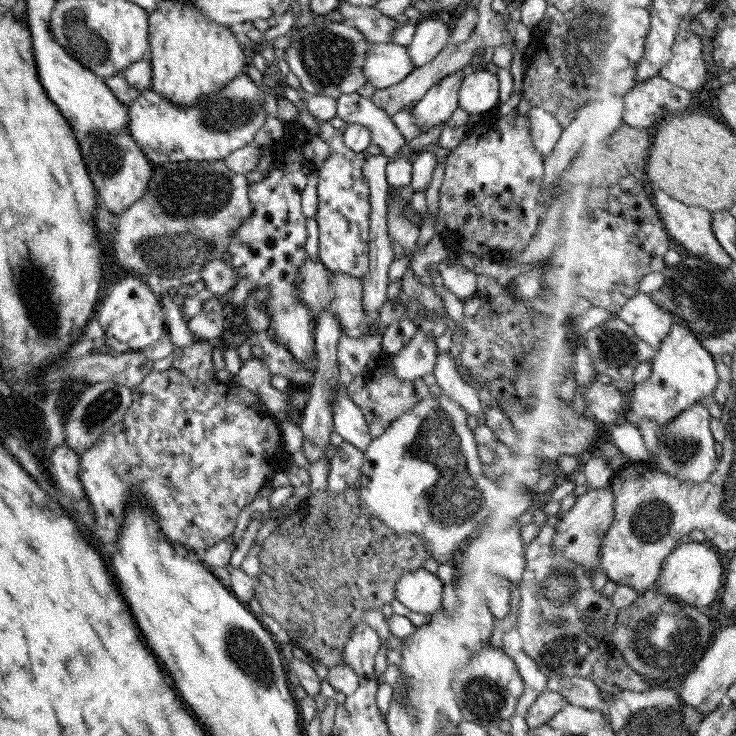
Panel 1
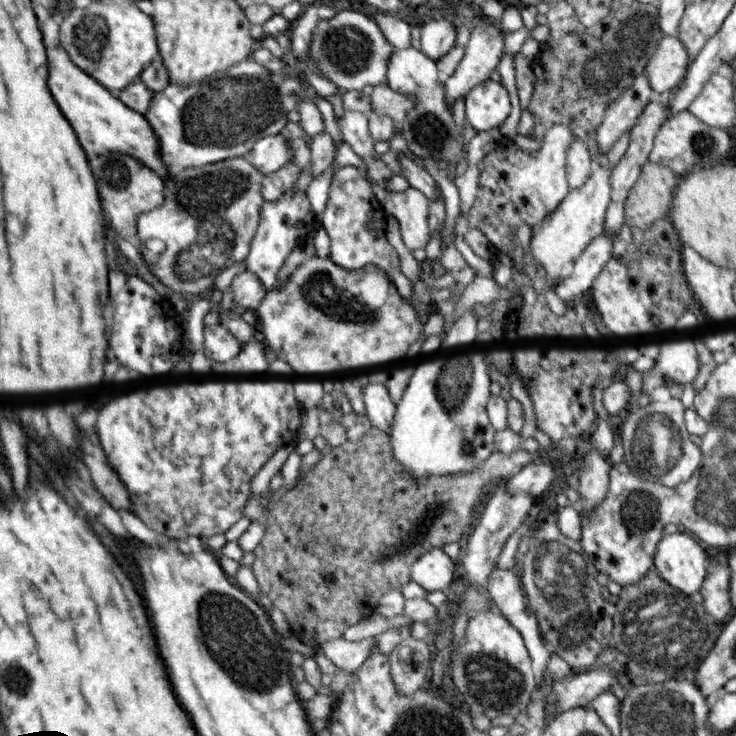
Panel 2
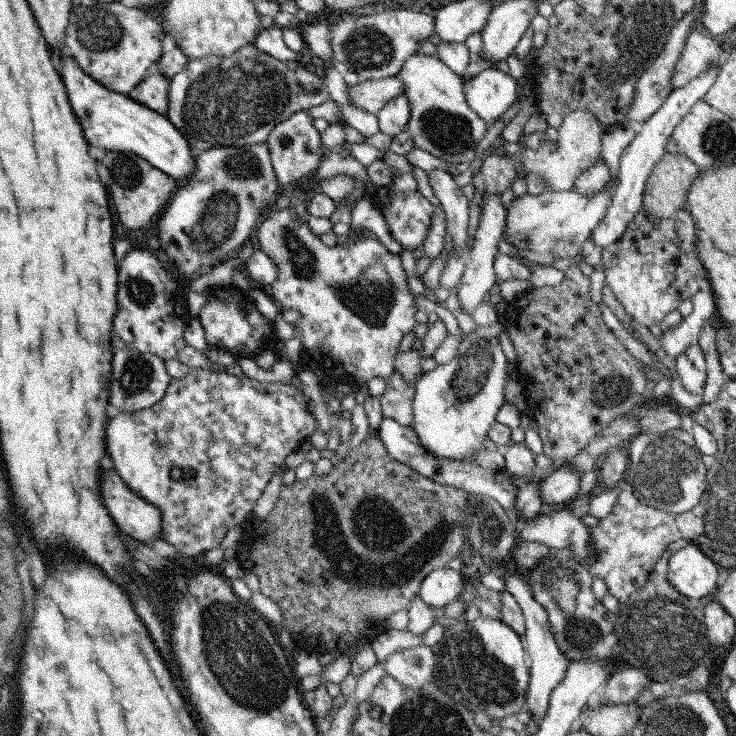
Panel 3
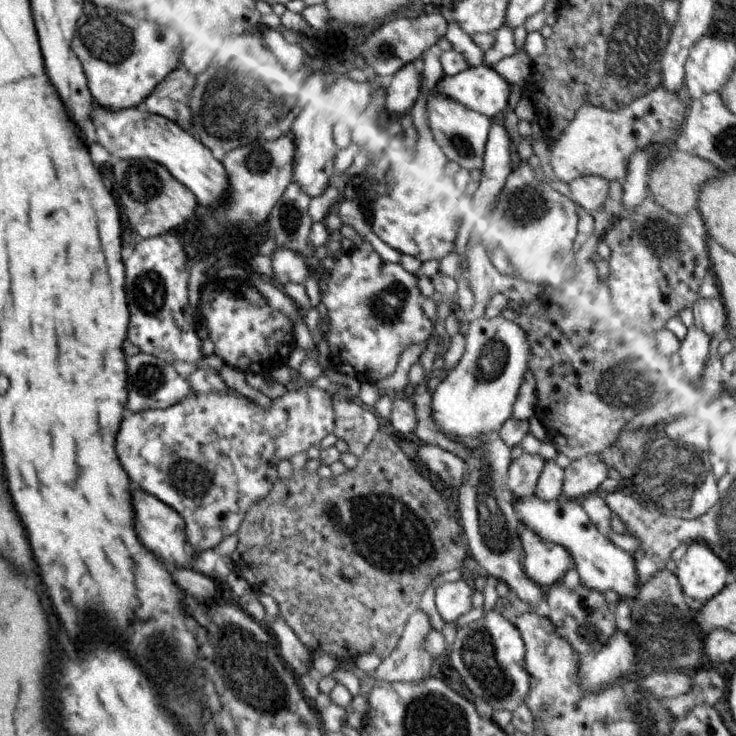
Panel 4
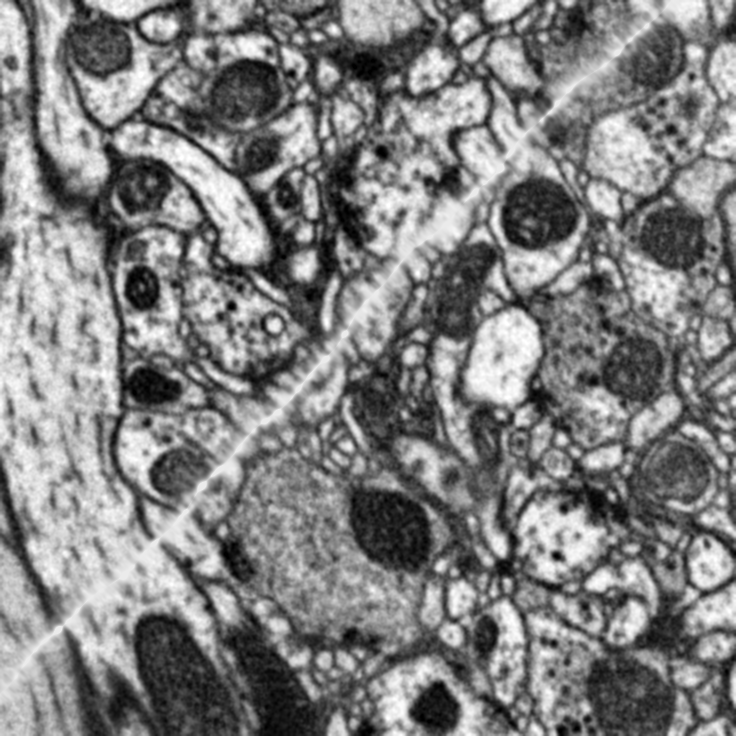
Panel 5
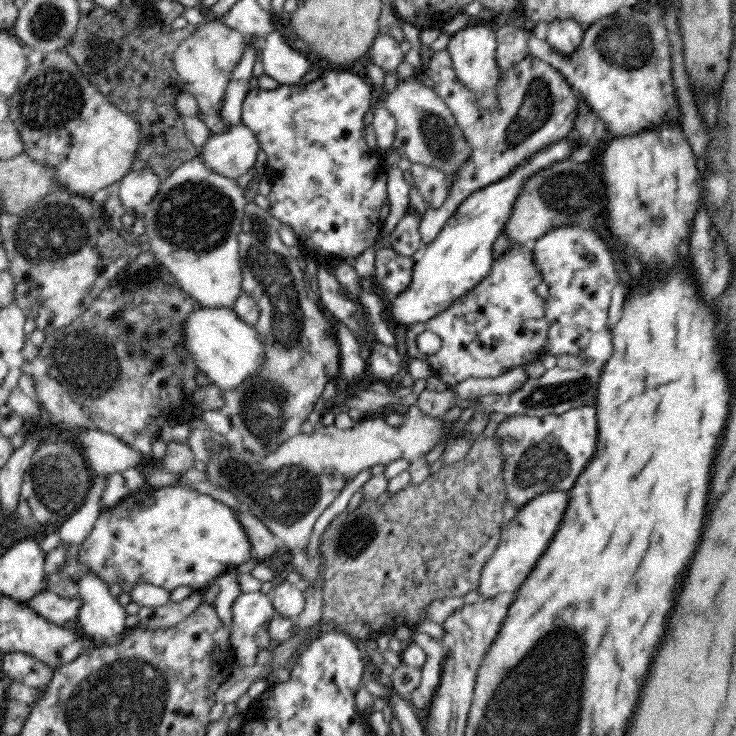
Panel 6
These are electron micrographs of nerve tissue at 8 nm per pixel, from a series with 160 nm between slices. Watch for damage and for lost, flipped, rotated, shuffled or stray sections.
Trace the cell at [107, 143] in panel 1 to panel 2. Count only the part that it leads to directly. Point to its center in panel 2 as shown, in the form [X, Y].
[127, 189]

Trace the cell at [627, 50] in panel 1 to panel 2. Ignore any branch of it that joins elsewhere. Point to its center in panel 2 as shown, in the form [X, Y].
[669, 64]

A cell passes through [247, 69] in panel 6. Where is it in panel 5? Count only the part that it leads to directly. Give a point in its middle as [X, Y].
[503, 122]

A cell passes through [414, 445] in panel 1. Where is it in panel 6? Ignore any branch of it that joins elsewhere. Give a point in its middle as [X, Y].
[224, 350]

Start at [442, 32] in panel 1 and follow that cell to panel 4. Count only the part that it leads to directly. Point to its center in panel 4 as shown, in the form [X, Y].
[484, 12]

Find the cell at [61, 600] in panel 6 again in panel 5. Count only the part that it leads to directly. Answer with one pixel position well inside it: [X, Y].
[634, 578]

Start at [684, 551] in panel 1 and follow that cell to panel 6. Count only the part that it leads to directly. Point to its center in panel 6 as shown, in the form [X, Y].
[19, 574]

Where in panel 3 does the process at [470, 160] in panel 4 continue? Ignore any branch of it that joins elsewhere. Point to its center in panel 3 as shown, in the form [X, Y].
[441, 123]

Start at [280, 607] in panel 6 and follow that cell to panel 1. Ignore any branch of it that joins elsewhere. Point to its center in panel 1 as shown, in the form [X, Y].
[419, 591]

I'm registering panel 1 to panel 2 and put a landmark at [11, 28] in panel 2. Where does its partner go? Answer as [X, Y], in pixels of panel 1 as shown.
[12, 17]

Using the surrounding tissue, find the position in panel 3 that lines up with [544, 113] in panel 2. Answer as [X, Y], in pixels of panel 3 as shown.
[543, 100]

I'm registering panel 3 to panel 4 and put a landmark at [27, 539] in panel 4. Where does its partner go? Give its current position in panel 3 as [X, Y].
[22, 535]

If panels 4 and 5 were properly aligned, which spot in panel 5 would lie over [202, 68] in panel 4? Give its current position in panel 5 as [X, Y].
[192, 69]

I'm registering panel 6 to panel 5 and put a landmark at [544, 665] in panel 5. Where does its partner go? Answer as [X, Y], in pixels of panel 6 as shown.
[207, 661]

